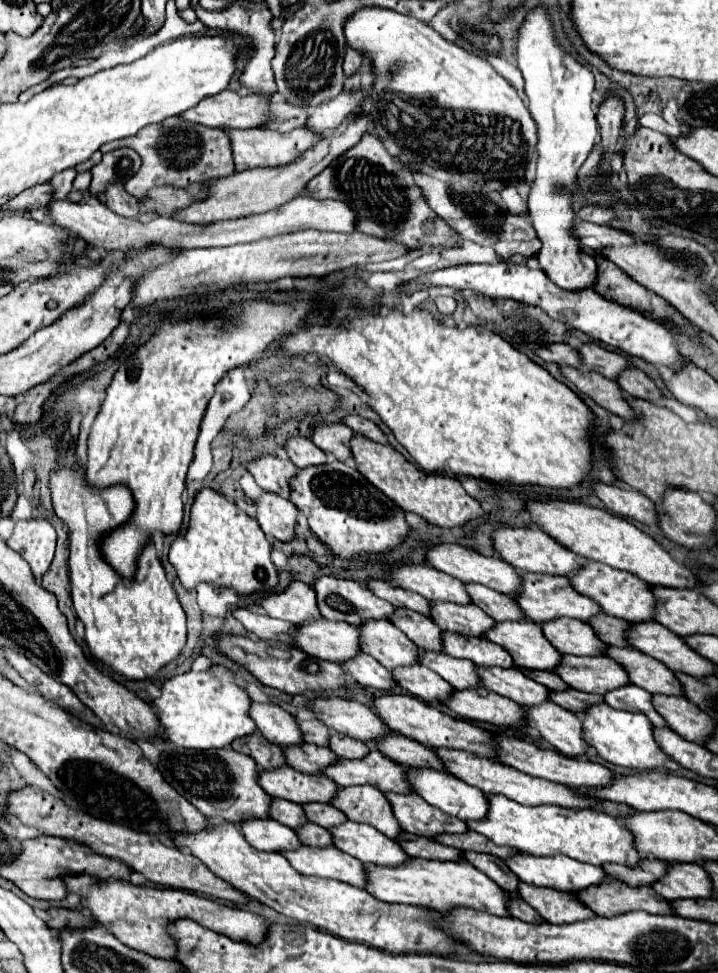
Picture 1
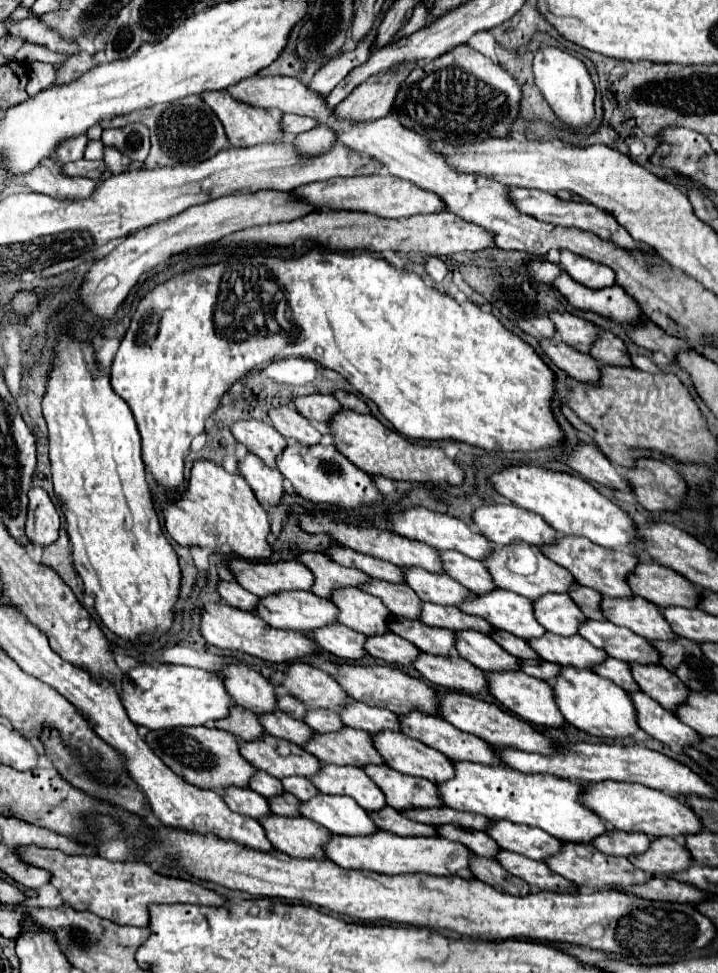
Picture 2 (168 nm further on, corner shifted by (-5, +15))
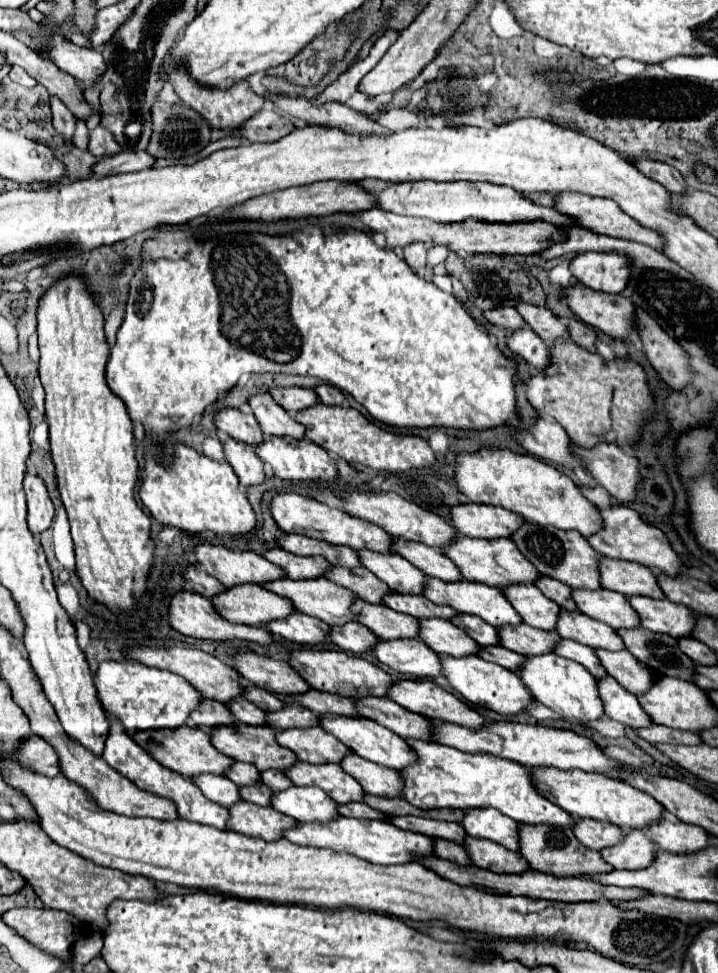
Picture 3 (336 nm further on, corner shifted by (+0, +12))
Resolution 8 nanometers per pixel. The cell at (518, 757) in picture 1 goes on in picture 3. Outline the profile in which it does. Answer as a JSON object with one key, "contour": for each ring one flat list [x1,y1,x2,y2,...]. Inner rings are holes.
{"contour":[[396,680,392,692,388,692,388,698,394,700,396,704,402,704,410,712,420,712,422,716,428,716,432,720,458,724,458,726,464,726,470,730,482,730,488,724,486,718,476,708,472,708,468,702,460,700,452,692,446,692,444,688,440,688,432,680]]}

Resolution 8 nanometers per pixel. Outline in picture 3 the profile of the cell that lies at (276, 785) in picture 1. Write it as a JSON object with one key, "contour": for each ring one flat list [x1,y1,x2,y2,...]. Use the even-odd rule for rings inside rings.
{"contour":[[236,720,234,728,222,726,216,732,212,730,212,744,226,756,230,756,236,762,248,762,252,766,258,768,258,772,264,770,280,770,286,772,290,766,294,766,298,762,298,758,294,756,292,750,282,748,276,740,274,740,274,730,270,726,264,728,256,728,256,726,248,726,248,724,240,724]]}

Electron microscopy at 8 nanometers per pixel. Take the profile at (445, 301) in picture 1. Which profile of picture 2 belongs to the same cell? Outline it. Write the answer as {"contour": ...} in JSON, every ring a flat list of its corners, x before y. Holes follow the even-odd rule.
{"contour":[[425,257,425,269,427,269,427,273,429,273,429,277,435,281,435,283,439,283,439,281,443,281,445,279,445,275,447,275,447,265,439,259,439,257]]}

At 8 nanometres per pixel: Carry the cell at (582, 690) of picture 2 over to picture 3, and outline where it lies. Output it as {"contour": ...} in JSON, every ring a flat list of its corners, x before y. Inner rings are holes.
{"contour":[[556,654,530,656,526,658,524,668,520,668,518,674,524,680,526,688,532,692,532,696,540,700,540,704,554,710,560,718,576,718,584,724,590,724,604,716,604,702,598,694,598,680,574,660,560,658]]}

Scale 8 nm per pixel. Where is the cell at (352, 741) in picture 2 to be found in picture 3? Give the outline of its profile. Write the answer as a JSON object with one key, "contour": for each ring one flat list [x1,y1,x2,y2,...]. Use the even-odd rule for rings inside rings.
{"contour":[[322,726,304,730,302,728,282,730,276,734,276,740,280,746,290,748,298,756,298,760,310,764,326,764,326,762,340,764,348,754,352,754,352,750,346,744,342,744]]}

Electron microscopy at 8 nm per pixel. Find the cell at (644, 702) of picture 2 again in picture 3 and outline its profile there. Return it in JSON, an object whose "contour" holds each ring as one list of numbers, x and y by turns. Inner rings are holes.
{"contour":[[612,676,598,680,598,688,600,698,604,700,604,710,612,720,622,722,624,726,630,726,634,730,648,728,654,724,652,718,646,714,646,710,640,706,638,698,626,692]]}

